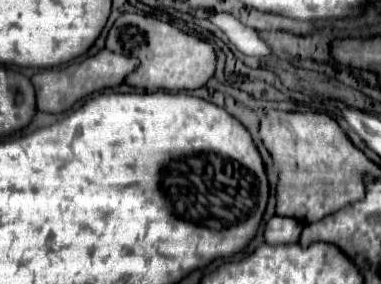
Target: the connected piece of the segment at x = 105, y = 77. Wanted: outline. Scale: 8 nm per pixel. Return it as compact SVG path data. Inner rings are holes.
M102 50L92 58L86 58L82 62L74 62L68 68L62 70L42 70L32 76L32 84L36 88L38 96L38 110L50 112L50 114L62 114L70 110L78 100L86 98L92 92L98 92L102 88L114 88L124 82L124 78L138 68L138 60L132 56L118 56L116 52ZM114 84L114 86L112 86Z

